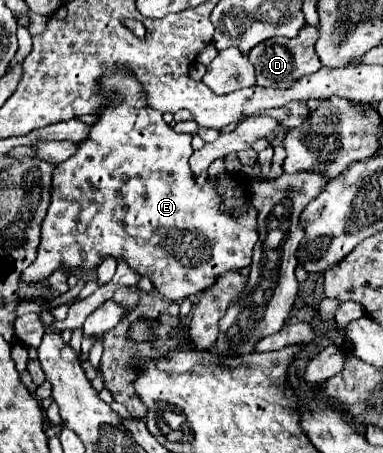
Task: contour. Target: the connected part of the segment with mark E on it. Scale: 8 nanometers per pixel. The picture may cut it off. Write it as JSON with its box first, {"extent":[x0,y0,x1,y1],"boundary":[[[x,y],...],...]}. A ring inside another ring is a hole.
{"extent":[20,72,258,302],"boundary":[[[114,72],[114,74],[106,74],[104,80],[102,80],[102,90],[104,92],[112,92],[116,98],[112,98],[112,106],[108,106],[102,114],[98,114],[98,122],[92,124],[90,128],[90,138],[80,142],[78,144],[78,150],[72,158],[60,162],[54,170],[54,180],[52,180],[52,202],[50,202],[50,208],[48,208],[48,214],[42,222],[42,240],[40,240],[40,246],[38,246],[38,256],[36,260],[32,262],[32,266],[20,276],[24,284],[28,286],[36,286],[36,284],[42,284],[44,280],[48,280],[52,276],[52,272],[60,270],[62,274],[70,274],[72,268],[74,270],[96,270],[100,266],[100,262],[108,256],[112,256],[114,260],[124,260],[134,272],[138,272],[140,276],[146,276],[152,280],[154,288],[166,298],[166,300],[172,300],[172,302],[180,302],[184,300],[186,296],[190,294],[200,294],[204,292],[208,286],[214,286],[216,280],[226,274],[226,272],[232,272],[232,270],[242,270],[246,266],[250,266],[252,262],[252,248],[256,244],[256,238],[258,238],[258,224],[256,224],[256,208],[250,200],[250,194],[246,190],[246,176],[242,174],[242,182],[240,182],[240,176],[236,174],[220,174],[220,178],[216,178],[216,182],[224,188],[216,188],[212,180],[206,180],[206,186],[200,186],[196,184],[196,176],[194,172],[190,170],[190,164],[188,164],[188,158],[192,154],[192,134],[176,134],[162,118],[162,112],[158,110],[152,110],[152,108],[146,108],[146,102],[144,102],[144,90],[140,86],[140,82],[136,82],[136,78],[124,74],[124,72]],[[234,208],[240,208],[242,214],[234,216],[230,214]]]}

